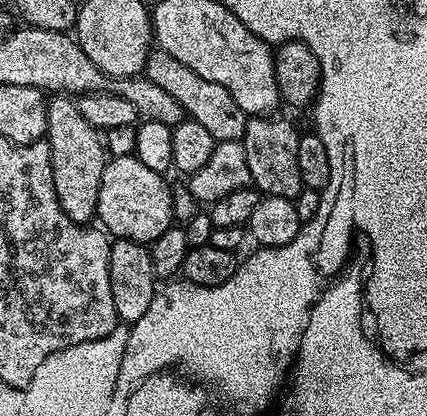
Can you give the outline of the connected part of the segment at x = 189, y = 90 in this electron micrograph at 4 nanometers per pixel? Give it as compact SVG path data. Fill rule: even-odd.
M154 50L149 54L143 75L147 76L150 82L154 82L154 86L166 90L166 94L176 99L178 106L182 106L185 117L199 122L204 129L210 130L210 134L217 142L221 140L243 141L244 131L250 118L242 110L242 106L234 102L226 86L218 86L218 82L202 78L202 74L194 74L190 66L182 66L178 58L170 58L170 54L159 50Z

